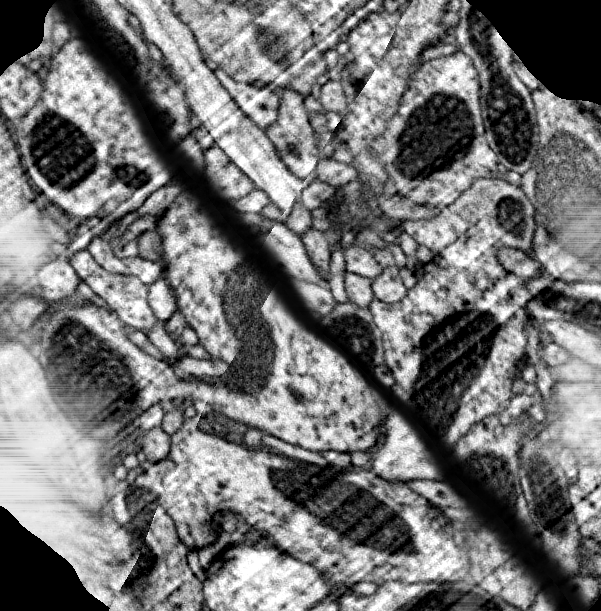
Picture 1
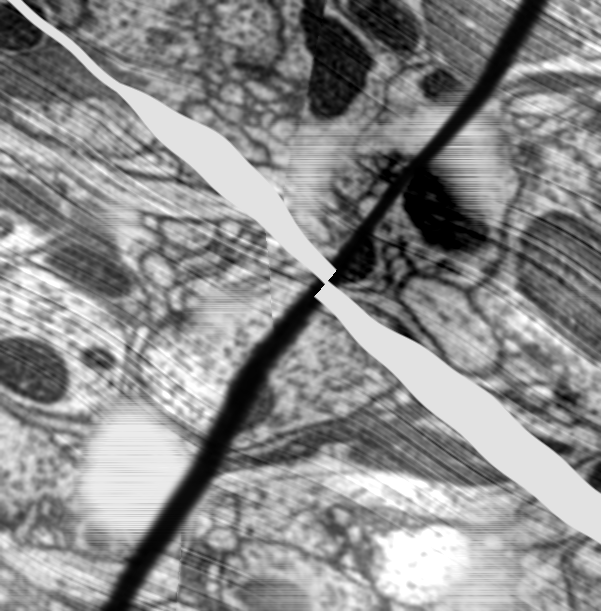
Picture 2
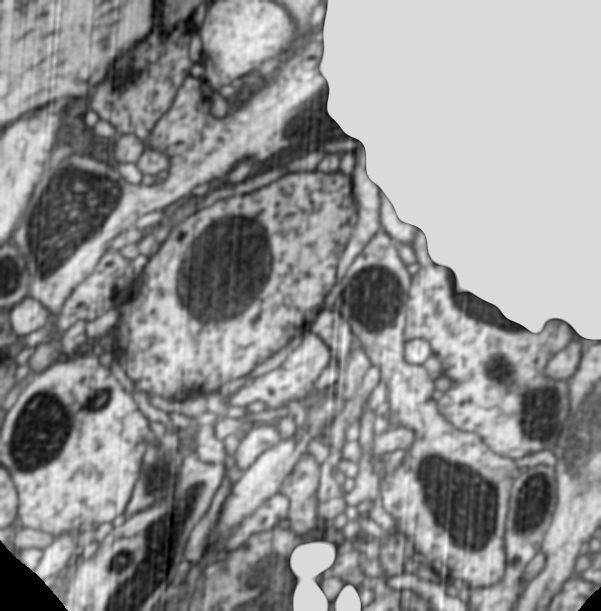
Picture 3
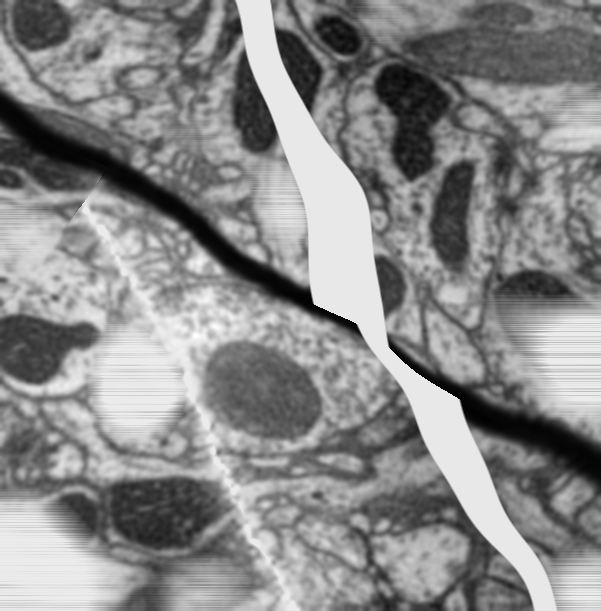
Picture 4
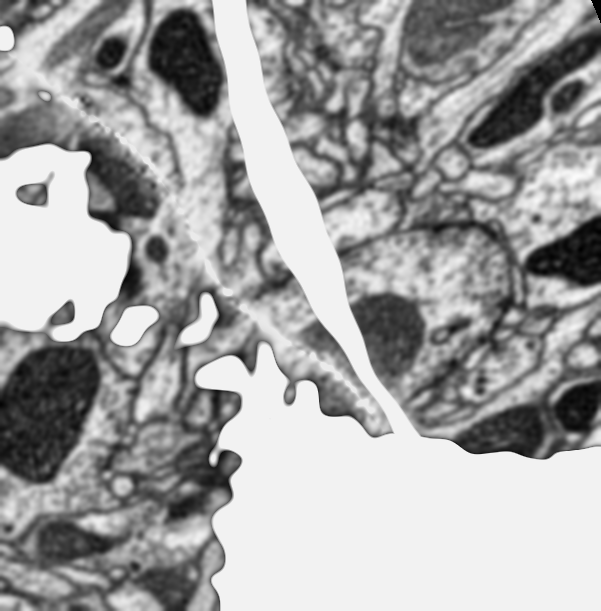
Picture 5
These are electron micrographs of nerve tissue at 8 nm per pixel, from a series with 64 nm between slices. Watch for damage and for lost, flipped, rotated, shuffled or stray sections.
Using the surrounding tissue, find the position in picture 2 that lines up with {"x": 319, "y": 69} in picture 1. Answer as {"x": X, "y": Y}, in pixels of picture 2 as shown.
{"x": 203, "y": 80}

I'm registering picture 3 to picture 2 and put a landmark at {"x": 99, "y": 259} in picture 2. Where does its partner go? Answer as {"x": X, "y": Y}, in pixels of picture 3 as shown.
{"x": 173, "y": 476}

